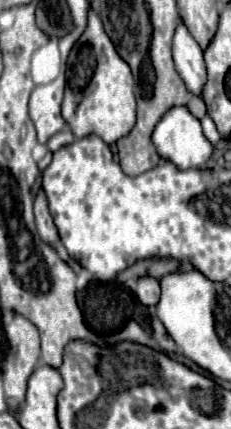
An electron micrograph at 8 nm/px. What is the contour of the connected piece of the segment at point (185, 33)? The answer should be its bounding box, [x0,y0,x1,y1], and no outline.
[173,20,205,94]

